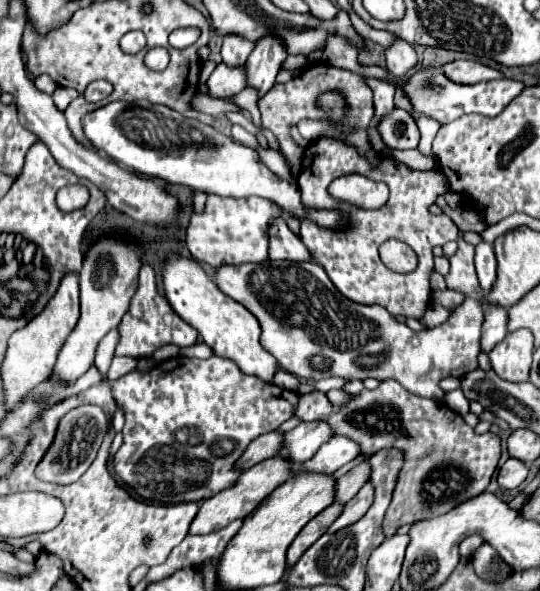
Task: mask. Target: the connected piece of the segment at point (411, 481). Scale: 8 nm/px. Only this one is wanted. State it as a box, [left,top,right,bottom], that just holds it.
[295,380,501,538]

